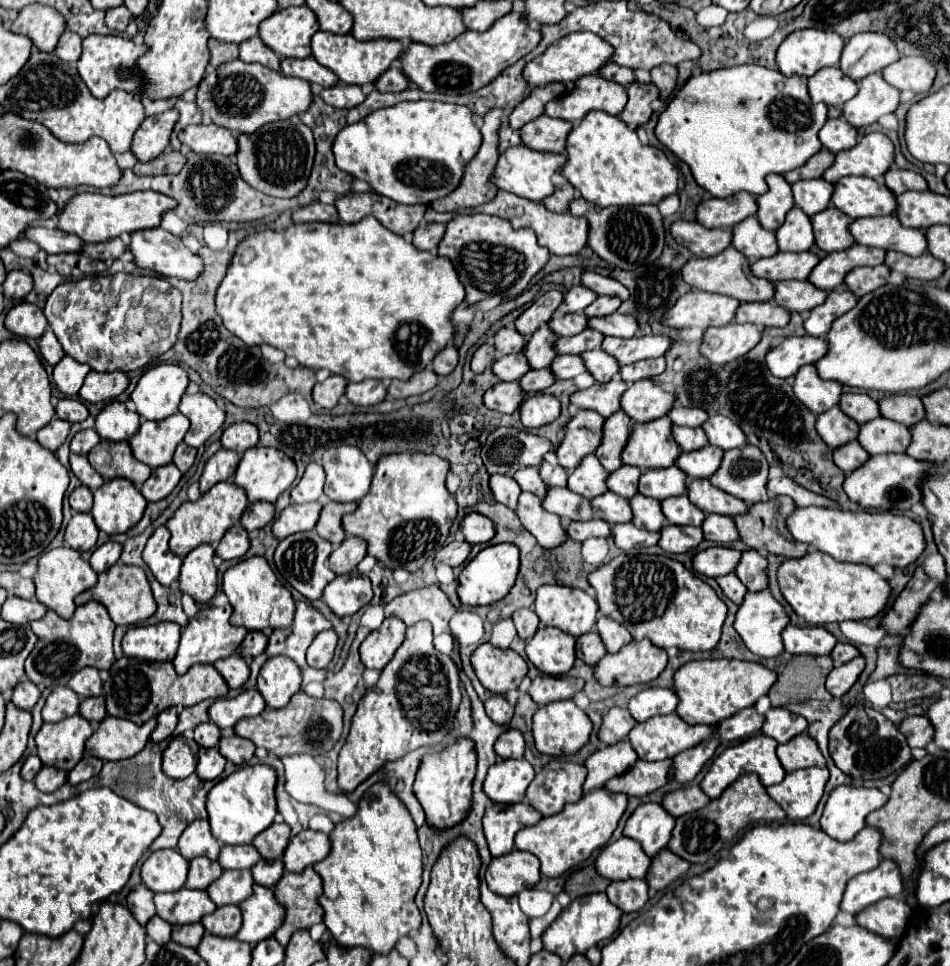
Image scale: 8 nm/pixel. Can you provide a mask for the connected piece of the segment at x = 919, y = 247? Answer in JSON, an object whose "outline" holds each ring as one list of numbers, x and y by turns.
{"outline":[[895,215,855,219,851,223,851,235,861,245,881,247,885,251,895,249,911,257,919,257,927,251,925,231,903,227]]}

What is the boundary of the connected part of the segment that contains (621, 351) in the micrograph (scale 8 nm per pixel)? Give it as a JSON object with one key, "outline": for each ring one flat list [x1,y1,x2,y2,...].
{"outline":[[635,335,631,339,621,339,621,337,605,337,601,343,601,349,611,353,619,365,629,365,641,359,651,359,651,357,663,357,673,345,673,339,667,335]]}

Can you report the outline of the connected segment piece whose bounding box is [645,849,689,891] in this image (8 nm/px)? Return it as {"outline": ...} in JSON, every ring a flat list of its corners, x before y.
{"outline":[[663,849,659,857,653,857,645,881,651,889,659,891,659,889,665,889,675,879,679,879,681,875,685,875,687,869,689,869,687,861,683,861,679,855,671,853,669,849]]}

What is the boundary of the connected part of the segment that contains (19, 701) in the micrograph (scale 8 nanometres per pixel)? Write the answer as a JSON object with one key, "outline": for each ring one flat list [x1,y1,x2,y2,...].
{"outline":[[23,679,13,691,13,703,25,711,29,711,39,701,39,697,41,697,41,691,37,689,37,685,33,685,27,679]]}

